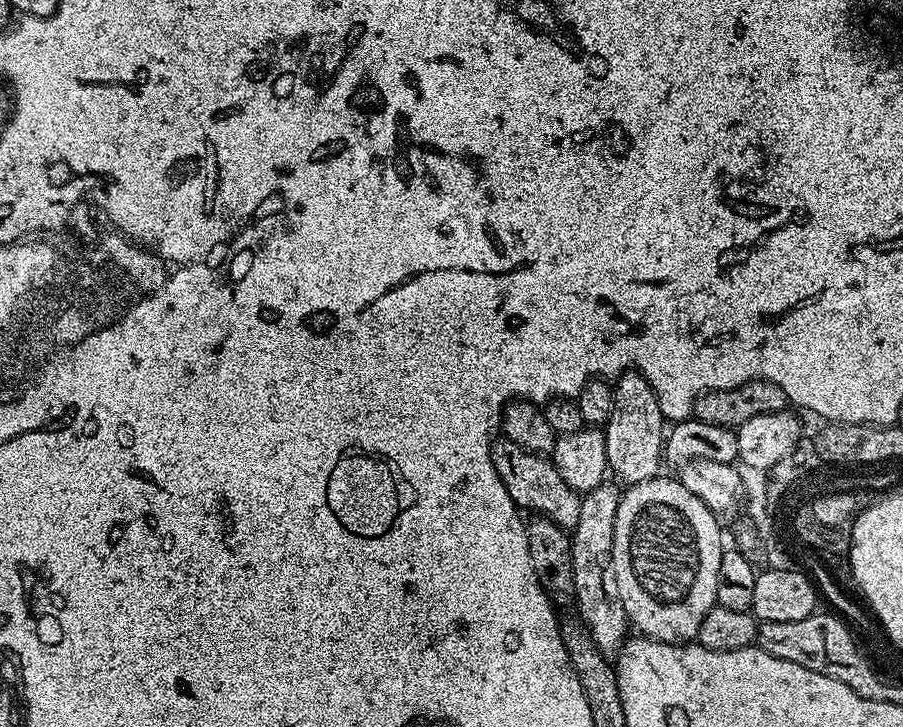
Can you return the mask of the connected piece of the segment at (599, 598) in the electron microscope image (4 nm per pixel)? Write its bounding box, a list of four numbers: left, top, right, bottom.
[570,482,630,658]

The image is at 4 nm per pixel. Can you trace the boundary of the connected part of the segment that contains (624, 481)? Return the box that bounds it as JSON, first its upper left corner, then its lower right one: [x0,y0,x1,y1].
[602,370,666,486]

